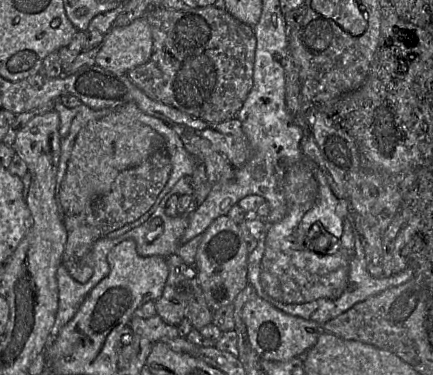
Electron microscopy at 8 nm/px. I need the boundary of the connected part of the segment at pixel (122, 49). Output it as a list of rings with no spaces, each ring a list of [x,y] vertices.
[[[144,17],[124,27],[112,27],[100,44],[96,64],[113,72],[127,74],[129,70],[146,63],[153,51],[153,39],[149,24]]]

